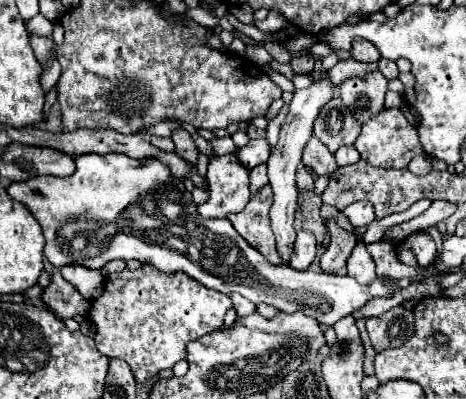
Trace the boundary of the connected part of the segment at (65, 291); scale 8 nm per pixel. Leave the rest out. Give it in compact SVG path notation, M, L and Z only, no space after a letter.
M59 270L51 274L51 282L47 288L43 288L41 300L61 320L75 318L75 316L87 316L89 306L91 306L67 280L63 280Z

